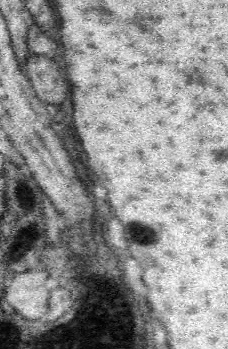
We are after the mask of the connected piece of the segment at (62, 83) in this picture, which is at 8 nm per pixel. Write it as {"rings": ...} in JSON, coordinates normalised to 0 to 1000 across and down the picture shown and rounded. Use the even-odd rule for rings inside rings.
{"rings":[[[136,155],[101,201],[140,238],[158,275],[211,309],[232,312],[294,284],[303,249],[294,232],[268,221],[241,169]]]}

